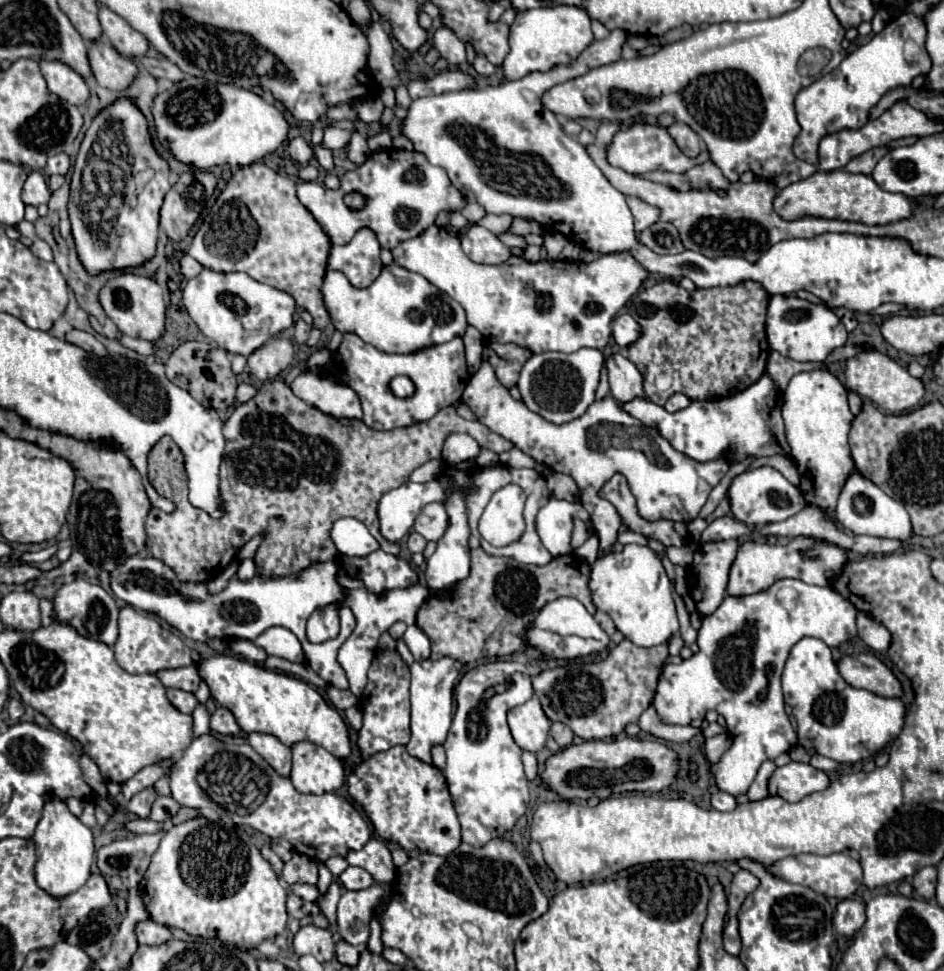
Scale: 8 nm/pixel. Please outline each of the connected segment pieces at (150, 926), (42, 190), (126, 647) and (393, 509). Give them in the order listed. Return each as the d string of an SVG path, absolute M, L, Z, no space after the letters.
M152 920L140 922L136 926L136 932L138 932L138 942L146 944L146 946L158 946L158 944L164 944L164 942L168 942L172 938L168 926L156 924Z
M30 172L28 180L24 184L22 190L22 200L24 204L32 204L32 206L40 206L40 204L48 204L50 200L50 188L44 180L44 176L40 172Z
M126 606L120 610L120 618L118 618L118 626L120 626L120 636L114 644L114 652L116 652L116 662L130 674L156 674L160 670L168 670L168 668L182 668L182 666L192 666L192 650L170 630L162 628L154 618L150 618L148 614L142 614L138 610L134 610L132 606Z
M438 480L414 484L406 482L380 498L378 518L380 518L380 534L390 542L400 542L412 528L412 520L418 516L422 506L428 502L444 502L444 490Z

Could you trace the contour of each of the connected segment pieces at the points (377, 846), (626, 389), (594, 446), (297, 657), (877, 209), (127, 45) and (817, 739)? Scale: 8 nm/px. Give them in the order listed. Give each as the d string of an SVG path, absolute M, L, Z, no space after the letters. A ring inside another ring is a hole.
M370 838L368 844L358 852L352 850L346 860L350 862L350 866L360 866L370 872L374 882L390 882L396 878L396 866L392 862L390 850L378 838Z
M614 354L606 360L606 368L610 378L610 394L620 404L630 402L630 398L646 398L646 394L642 394L642 374L628 358Z
M486 360L466 384L462 400L492 432L514 442L516 448L520 448L534 460L544 462L554 472L570 474L576 480L576 484L580 486L580 502L590 512L590 524L594 526L594 534L600 538L600 558L614 552L618 530L622 528L622 518L618 510L614 510L610 502L598 496L600 488L616 472L626 476L644 518L666 518L674 522L688 522L696 518L706 504L712 488L728 472L726 458L700 464L676 452L664 438L660 438L658 430L648 428L630 414L626 414L610 394L602 400L596 400L580 418L572 422L566 422L562 426L546 422L540 414L528 410L524 402L518 402L510 396L510 392L498 382L490 362Z
M282 626L268 628L254 640L254 644L262 646L268 652L268 656L280 656L292 662L304 662L304 652L298 638Z
M844 170L834 172L816 172L814 176L794 182L778 192L774 200L774 210L784 220L796 220L802 216L820 216L820 218L838 218L838 220L850 220L850 222L862 222L862 224L888 224L902 218L910 218L918 204L904 196L904 194L892 194L882 190L872 176L866 174L850 174Z
M100 4L100 26L104 38L122 56L144 56L148 50L148 40L134 30L122 16L114 14L108 6Z
M802 638L790 650L782 690L798 722L798 744L836 762L854 764L882 752L904 726L904 704L848 686L836 670L830 648L818 638Z

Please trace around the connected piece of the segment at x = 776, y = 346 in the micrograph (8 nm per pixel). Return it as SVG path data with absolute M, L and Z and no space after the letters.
M770 296L766 332L770 348L798 362L826 362L830 352L842 348L848 332L840 318L826 306L816 306L798 296Z

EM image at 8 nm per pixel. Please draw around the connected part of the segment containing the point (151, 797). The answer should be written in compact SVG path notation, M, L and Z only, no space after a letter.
M146 788L146 790L138 792L138 794L134 794L134 796L128 800L128 808L130 808L130 812L138 814L140 818L146 818L148 812L150 812L152 802L156 800L156 796L158 796L158 794L154 792L154 788Z

